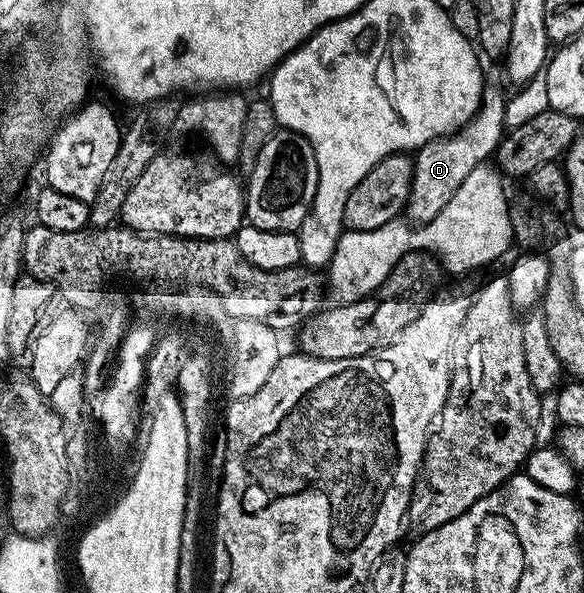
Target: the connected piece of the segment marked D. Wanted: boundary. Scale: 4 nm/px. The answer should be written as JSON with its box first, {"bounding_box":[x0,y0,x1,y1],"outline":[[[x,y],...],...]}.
{"bounding_box":[405,68,507,227],"outline":[[[488,68],[484,74],[482,103],[470,123],[448,137],[435,138],[416,152],[411,194],[405,210],[406,216],[411,216],[416,221],[416,226],[424,227],[435,219],[456,194],[461,183],[468,178],[469,173],[476,166],[484,164],[498,149],[507,129],[507,95],[503,93],[503,81],[505,82],[505,75],[502,70]]]}

